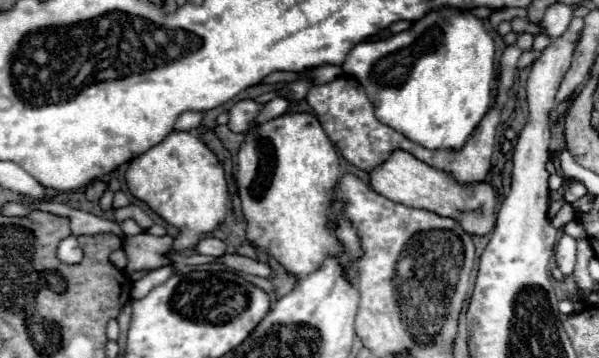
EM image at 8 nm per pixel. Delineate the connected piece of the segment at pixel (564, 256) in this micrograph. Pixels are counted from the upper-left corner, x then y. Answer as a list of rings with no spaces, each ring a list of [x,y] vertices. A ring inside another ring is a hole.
[[[563,235],[557,249],[555,249],[557,267],[563,271],[563,275],[571,275],[575,267],[575,239],[569,235]]]

